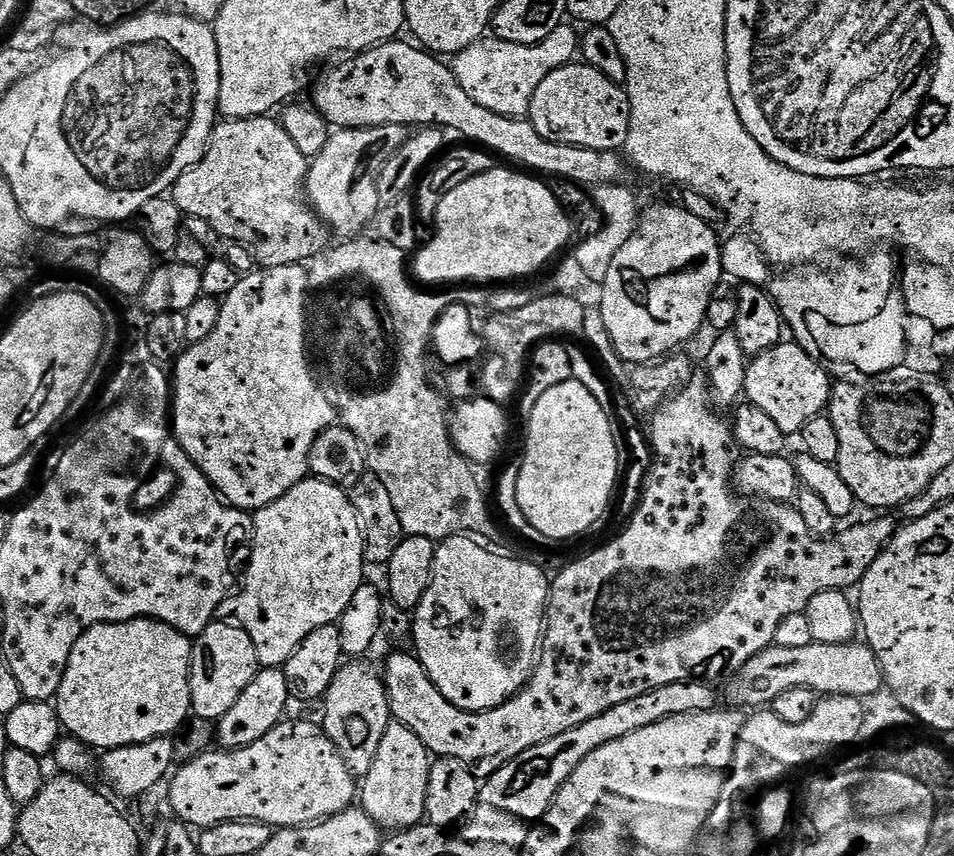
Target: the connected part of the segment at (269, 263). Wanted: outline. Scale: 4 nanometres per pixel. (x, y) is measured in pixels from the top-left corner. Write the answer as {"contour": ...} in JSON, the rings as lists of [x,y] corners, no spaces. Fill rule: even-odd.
{"contour":[[[267,115],[245,120],[225,119],[217,123],[212,129],[212,139],[208,142],[204,157],[190,170],[183,172],[170,189],[170,199],[180,207],[184,216],[210,222],[217,237],[250,250],[260,268],[303,265],[326,244],[326,225],[306,199],[309,157],[294,146],[294,138],[290,138],[283,123],[272,119],[271,115]]]}

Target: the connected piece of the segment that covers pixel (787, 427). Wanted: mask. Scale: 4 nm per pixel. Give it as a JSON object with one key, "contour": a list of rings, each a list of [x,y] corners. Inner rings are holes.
{"contour":[[[781,342],[749,359],[744,396],[747,403],[758,406],[758,410],[766,410],[783,432],[798,434],[810,418],[821,415],[827,409],[832,398],[834,380],[828,377],[827,370],[817,357],[811,356],[799,344]]]}

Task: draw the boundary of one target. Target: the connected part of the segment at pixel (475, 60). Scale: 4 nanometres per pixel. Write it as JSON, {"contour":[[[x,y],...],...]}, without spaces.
{"contour":[[[566,22],[560,24],[542,42],[534,44],[482,38],[451,57],[452,73],[458,78],[462,90],[466,90],[466,94],[470,94],[478,106],[486,106],[486,110],[494,110],[494,114],[527,117],[534,91],[546,75],[571,63],[577,55],[580,36],[570,26],[574,27]]]}

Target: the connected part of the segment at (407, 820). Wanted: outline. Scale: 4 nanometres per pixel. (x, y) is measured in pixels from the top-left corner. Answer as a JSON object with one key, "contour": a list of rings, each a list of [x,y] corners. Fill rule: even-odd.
{"contour":[[[389,723],[370,770],[359,785],[359,807],[384,830],[399,830],[421,823],[426,816],[424,807],[432,761],[428,748],[418,734],[414,734],[414,730],[404,724]]]}

